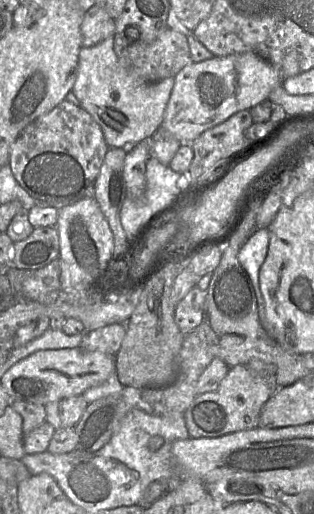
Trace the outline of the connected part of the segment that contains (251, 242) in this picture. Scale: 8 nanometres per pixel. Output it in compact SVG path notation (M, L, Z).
M267 228L257 229L240 249L238 260L247 271L257 299L260 322L263 322L265 303L260 290L259 270L265 261L269 246L269 232Z

